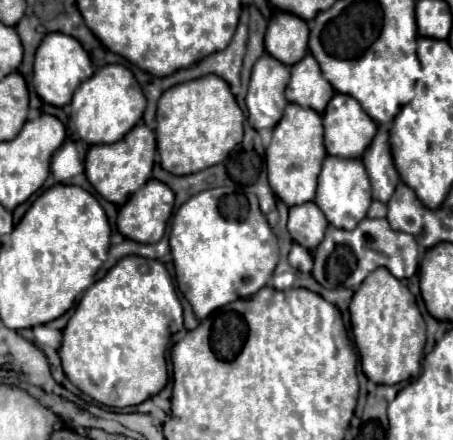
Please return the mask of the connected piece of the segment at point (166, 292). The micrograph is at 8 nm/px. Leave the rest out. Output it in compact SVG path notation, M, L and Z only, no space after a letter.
M126 256L114 268L110 268L102 280L84 292L72 318L68 320L60 346L64 374L74 386L100 404L114 408L136 406L166 386L168 368L164 352L170 336L178 330L182 330L182 304L176 296L176 288L166 266L160 260Z

